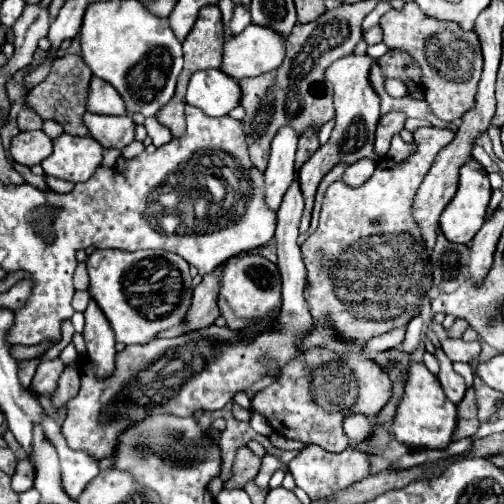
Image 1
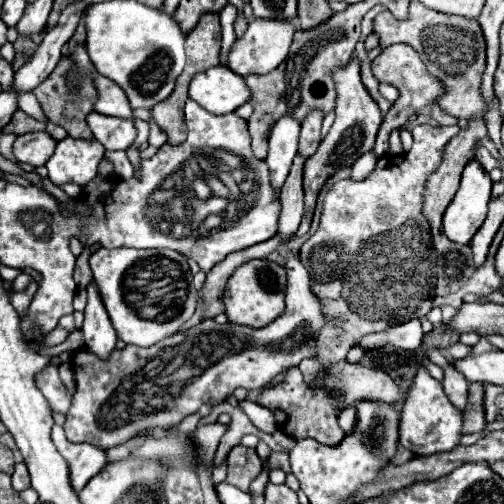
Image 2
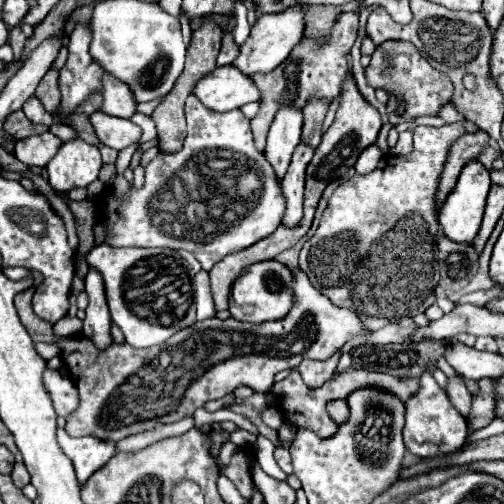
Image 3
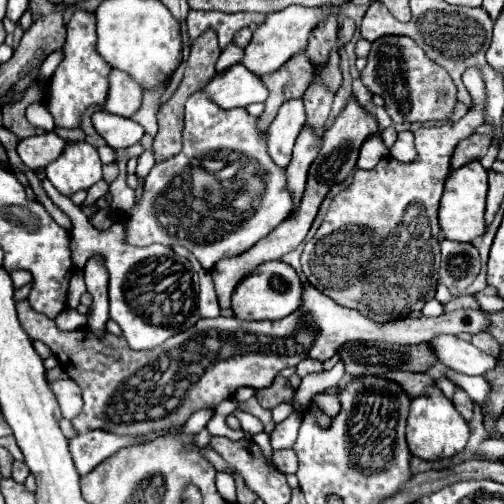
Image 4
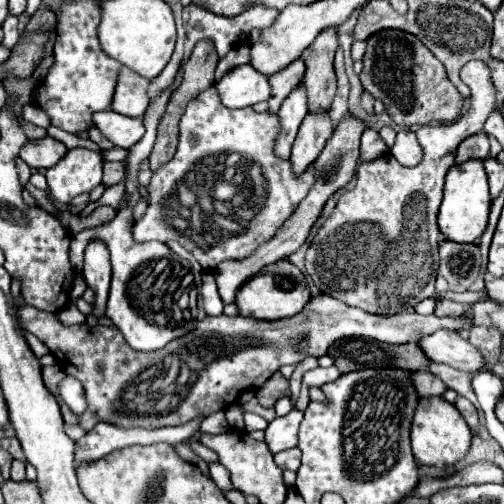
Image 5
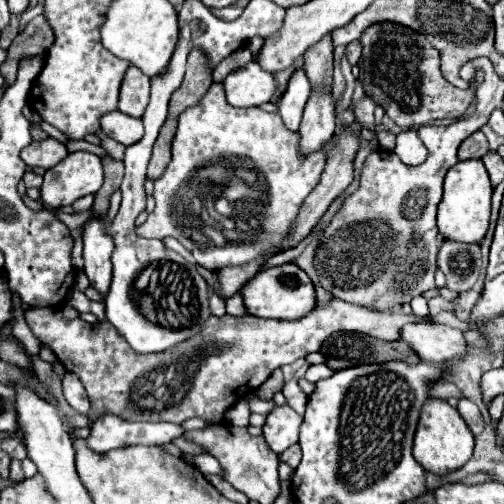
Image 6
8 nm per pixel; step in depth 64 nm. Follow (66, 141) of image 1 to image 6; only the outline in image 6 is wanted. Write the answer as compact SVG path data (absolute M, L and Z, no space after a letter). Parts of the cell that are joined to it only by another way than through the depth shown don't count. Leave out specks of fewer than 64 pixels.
M72 152L60 164L46 170L44 184L40 190L42 190L42 200L46 206L62 208L62 206L70 206L74 200L86 194L96 194L100 186L102 186L102 160L90 152Z

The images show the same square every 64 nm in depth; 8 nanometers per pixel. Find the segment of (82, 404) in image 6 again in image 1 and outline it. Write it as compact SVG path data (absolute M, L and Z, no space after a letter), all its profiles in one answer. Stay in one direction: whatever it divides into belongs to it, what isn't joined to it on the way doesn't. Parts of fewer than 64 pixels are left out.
M54 358L54 360L42 360L38 370L36 370L36 376L32 380L32 388L36 388L38 394L54 394L56 386L58 386L58 378L64 370L64 362L60 358Z

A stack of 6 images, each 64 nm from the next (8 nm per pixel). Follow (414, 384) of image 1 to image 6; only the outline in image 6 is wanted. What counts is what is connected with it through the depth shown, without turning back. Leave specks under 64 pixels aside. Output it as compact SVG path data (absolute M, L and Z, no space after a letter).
M428 398L424 408L420 410L420 420L416 426L414 436L414 458L422 464L424 470L434 474L446 474L454 472L460 466L464 466L474 450L474 436L470 428L464 424L464 418L452 408L446 400Z

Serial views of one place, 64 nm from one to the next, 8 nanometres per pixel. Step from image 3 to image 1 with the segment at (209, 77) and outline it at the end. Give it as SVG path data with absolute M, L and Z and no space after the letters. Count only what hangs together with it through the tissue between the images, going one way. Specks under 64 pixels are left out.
M200 70L190 78L186 102L190 106L200 108L206 116L214 116L214 118L226 116L232 108L236 108L240 104L240 86L236 80L232 80L230 76L224 76L224 72L220 72L220 70Z

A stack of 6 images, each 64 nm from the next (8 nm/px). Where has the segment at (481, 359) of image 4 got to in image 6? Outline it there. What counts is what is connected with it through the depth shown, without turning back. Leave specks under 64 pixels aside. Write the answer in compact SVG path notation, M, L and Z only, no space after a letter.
M410 324L402 328L402 340L412 344L416 354L424 362L440 364L456 358L464 358L468 344L462 336L462 330L456 330L446 324Z

